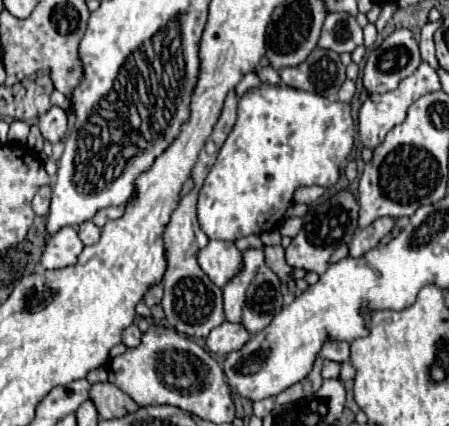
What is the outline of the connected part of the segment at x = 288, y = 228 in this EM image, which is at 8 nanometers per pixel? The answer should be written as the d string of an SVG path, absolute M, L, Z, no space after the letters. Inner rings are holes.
M287 218L285 224L279 228L279 232L281 232L281 236L291 236L291 238L295 238L297 232L301 230L301 224L303 224L301 218Z

